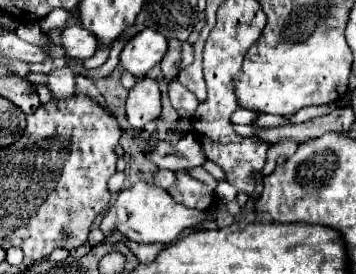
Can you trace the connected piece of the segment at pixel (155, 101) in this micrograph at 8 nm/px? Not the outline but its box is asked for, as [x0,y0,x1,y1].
[126,78,160,128]

